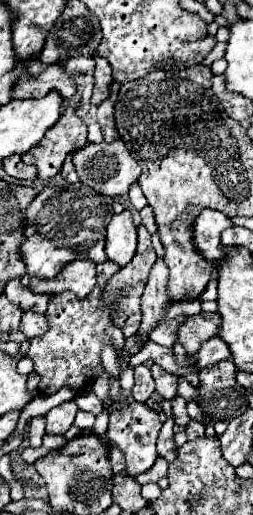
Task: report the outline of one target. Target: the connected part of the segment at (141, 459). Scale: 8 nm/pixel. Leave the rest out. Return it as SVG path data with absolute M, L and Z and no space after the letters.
M132 401L128 409L110 413L108 437L122 451L128 475L144 473L144 471L148 471L154 465L154 461L158 457L158 453L156 453L156 437L158 437L160 427L162 427L162 421L160 421L158 413L152 411L150 407L146 407L144 403L138 403L138 401Z

